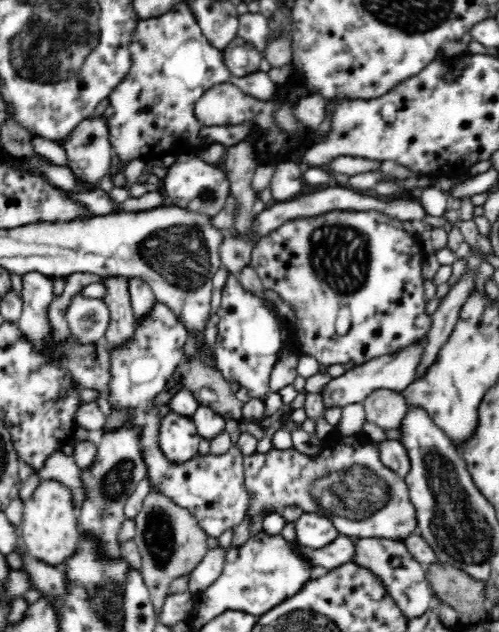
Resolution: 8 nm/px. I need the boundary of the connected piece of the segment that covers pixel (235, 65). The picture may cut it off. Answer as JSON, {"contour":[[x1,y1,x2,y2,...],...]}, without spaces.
{"contour":[[240,35,230,40,230,44,222,49,222,54,228,70,239,78,251,77,256,70,259,70,258,66,263,58,252,43]]}

